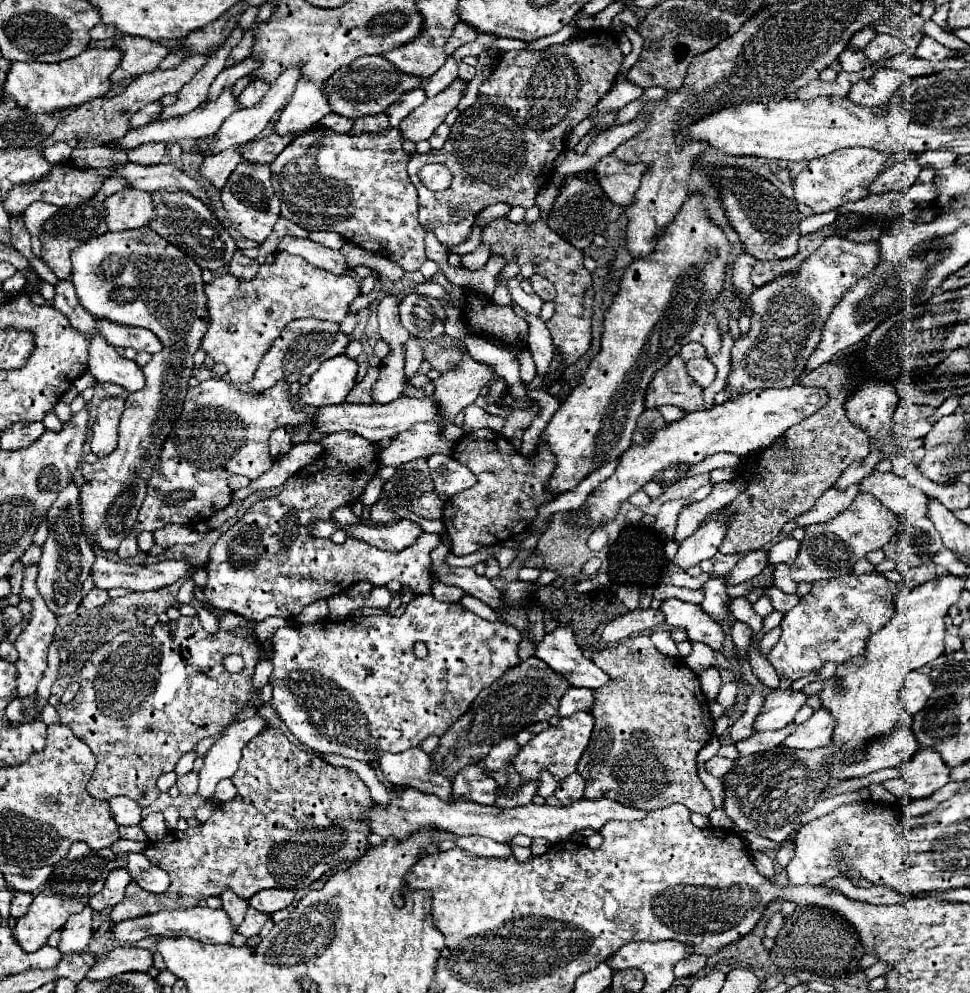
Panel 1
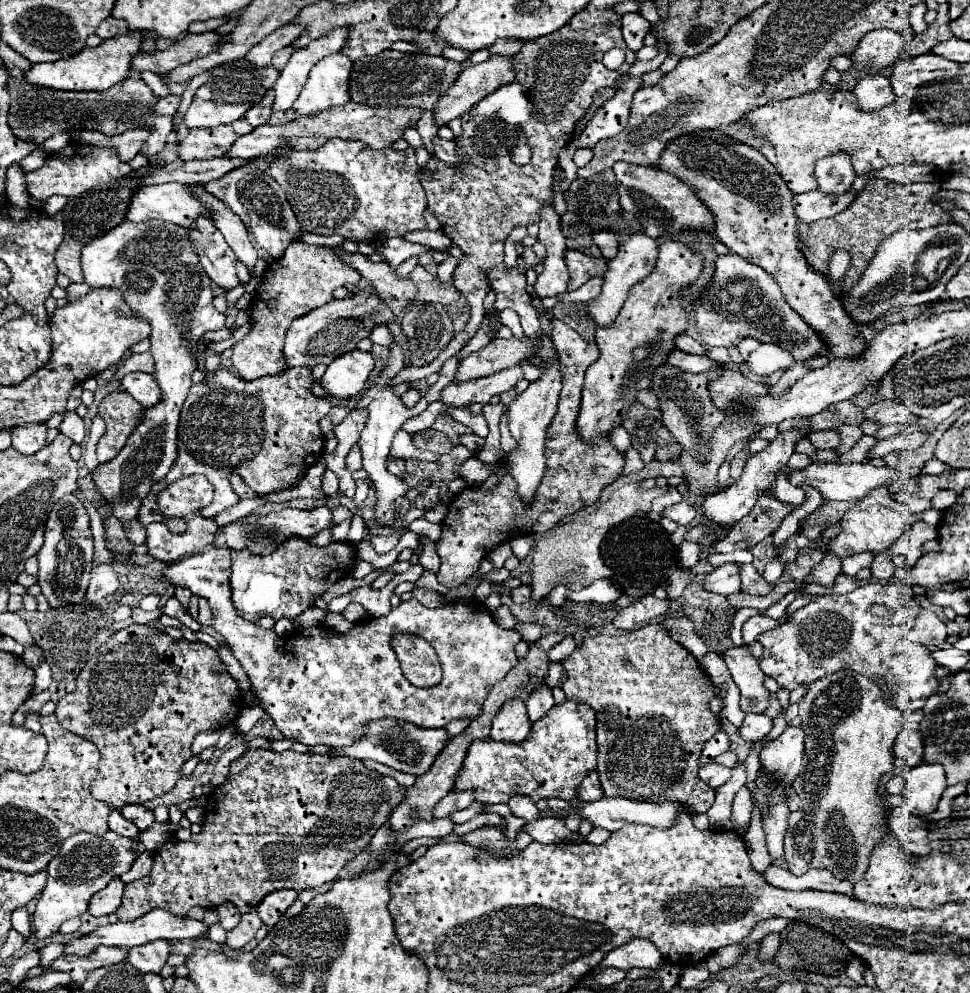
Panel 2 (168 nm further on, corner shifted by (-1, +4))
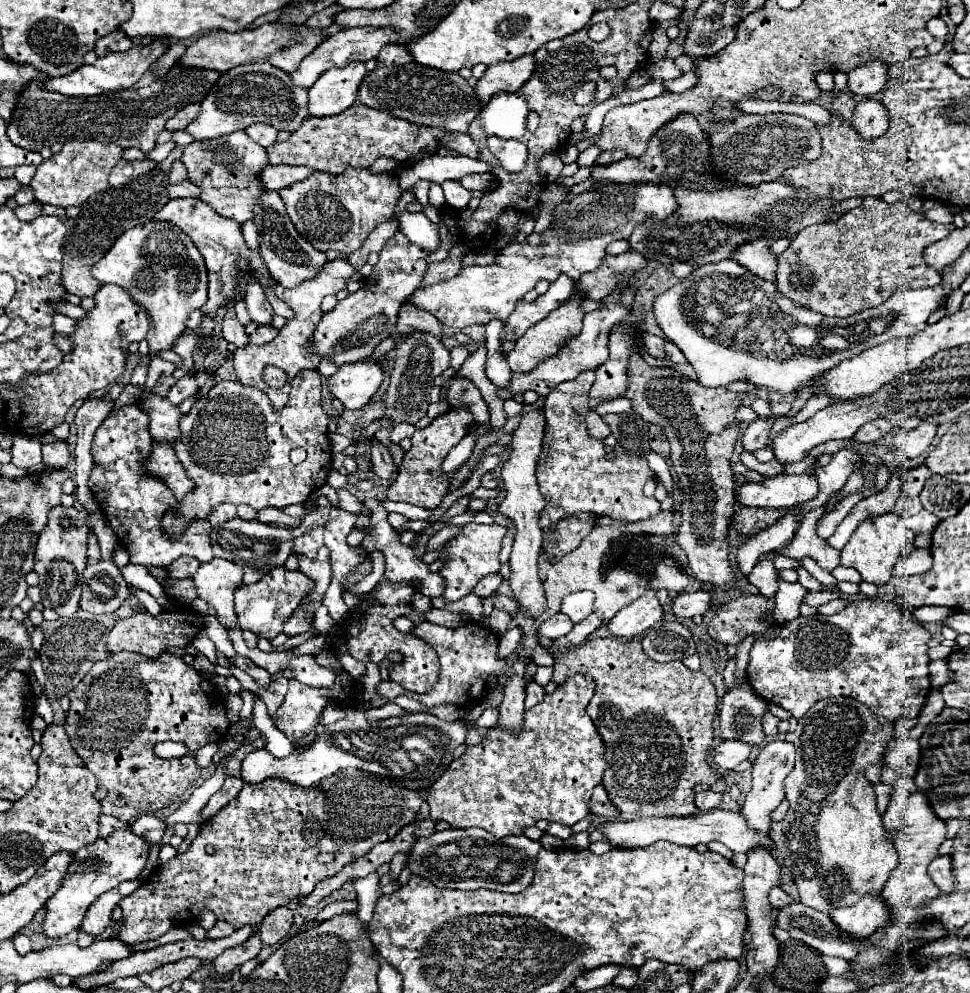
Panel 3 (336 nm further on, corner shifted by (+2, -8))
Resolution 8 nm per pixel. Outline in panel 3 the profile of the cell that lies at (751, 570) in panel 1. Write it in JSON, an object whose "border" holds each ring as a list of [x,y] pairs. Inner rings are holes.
{"border":[[[688,591],[688,593],[680,593],[674,603],[672,603],[672,611],[678,617],[696,617],[696,615],[704,615],[710,607],[712,607],[712,593],[710,591]]]}

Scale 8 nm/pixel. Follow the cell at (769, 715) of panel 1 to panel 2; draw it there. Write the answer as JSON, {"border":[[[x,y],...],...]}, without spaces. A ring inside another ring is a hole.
{"border":[[[749,713],[743,719],[743,725],[739,729],[739,735],[741,735],[743,741],[755,743],[761,737],[765,737],[771,731],[771,727],[773,727],[773,719],[765,717],[765,715],[757,715],[757,713],[753,715],[753,713]]]}

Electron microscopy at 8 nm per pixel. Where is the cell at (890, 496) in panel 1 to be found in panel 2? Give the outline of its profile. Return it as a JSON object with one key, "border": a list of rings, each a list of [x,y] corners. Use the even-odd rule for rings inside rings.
{"border":[[[835,461],[835,463],[811,463],[805,469],[789,469],[787,479],[795,487],[809,485],[817,489],[825,501],[833,501],[833,499],[851,501],[851,499],[863,499],[875,487],[893,485],[897,479],[897,471],[889,467],[873,467],[869,461],[865,463],[837,463]]]}

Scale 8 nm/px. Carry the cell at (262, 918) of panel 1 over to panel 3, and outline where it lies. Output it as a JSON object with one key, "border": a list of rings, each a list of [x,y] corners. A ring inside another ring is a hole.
{"border":[[[256,931],[256,933],[252,933],[252,937],[244,945],[232,947],[232,949],[224,951],[220,957],[216,957],[214,959],[214,967],[216,967],[218,973],[230,973],[234,967],[238,967],[244,961],[256,957],[260,949],[262,949],[262,941],[260,941],[260,935]]]}

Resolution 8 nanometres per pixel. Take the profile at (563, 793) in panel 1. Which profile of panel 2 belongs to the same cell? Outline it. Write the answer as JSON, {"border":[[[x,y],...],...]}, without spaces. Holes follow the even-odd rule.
{"border":[[[591,771],[583,779],[583,785],[579,787],[579,799],[581,801],[597,801],[599,797],[603,797],[603,789],[601,789],[601,783],[599,783],[599,775],[597,775],[597,771]]]}

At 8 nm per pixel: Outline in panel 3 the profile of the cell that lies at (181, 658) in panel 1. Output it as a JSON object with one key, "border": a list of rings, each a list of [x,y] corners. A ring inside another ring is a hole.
{"border":[[[110,653],[106,659],[92,665],[90,673],[68,693],[68,697],[70,709],[66,713],[64,729],[70,743],[84,759],[86,767],[96,775],[98,787],[108,791],[108,797],[100,801],[102,813],[124,823],[132,823],[140,815],[150,815],[172,805],[200,777],[194,753],[206,743],[226,739],[230,727],[224,703],[208,703],[210,699],[200,673],[174,653],[160,653],[160,657],[154,657],[152,661],[148,661],[148,657],[136,657],[136,653]],[[158,741],[182,741],[190,753],[180,759],[158,759],[152,751]]]}

